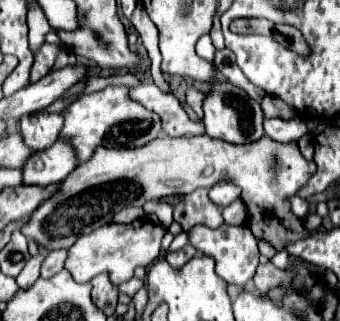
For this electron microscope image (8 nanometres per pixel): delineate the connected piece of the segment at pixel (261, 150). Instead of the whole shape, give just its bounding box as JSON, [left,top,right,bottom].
[21,134,315,251]

